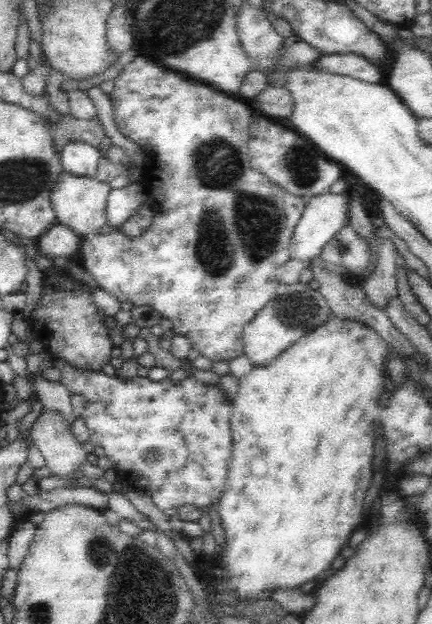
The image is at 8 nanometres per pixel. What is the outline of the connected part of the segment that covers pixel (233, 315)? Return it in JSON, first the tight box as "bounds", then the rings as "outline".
{"bounds":[80,55,306,363],"outline":[[[137,55],[133,61],[124,65],[122,71],[114,79],[114,89],[110,93],[111,104],[113,104],[113,119],[119,128],[122,136],[131,139],[142,147],[145,153],[153,156],[155,163],[155,180],[147,186],[150,192],[151,203],[154,208],[154,218],[152,224],[139,237],[129,238],[123,234],[120,227],[115,228],[109,233],[87,236],[80,241],[81,255],[83,255],[82,271],[89,271],[97,281],[97,287],[115,295],[121,302],[129,302],[134,306],[149,306],[155,308],[163,318],[172,321],[172,330],[176,334],[184,336],[191,343],[191,348],[199,351],[211,362],[225,361],[229,363],[231,359],[244,355],[243,330],[268,301],[271,301],[276,294],[279,280],[276,278],[276,271],[280,265],[289,261],[289,244],[291,236],[303,211],[305,211],[306,199],[301,196],[293,195],[281,189],[268,177],[253,169],[250,164],[248,152],[248,142],[250,139],[250,125],[256,112],[247,101],[228,95],[225,92],[215,90],[211,86],[188,79],[183,74],[166,69],[164,66],[150,60],[146,55]]]}

